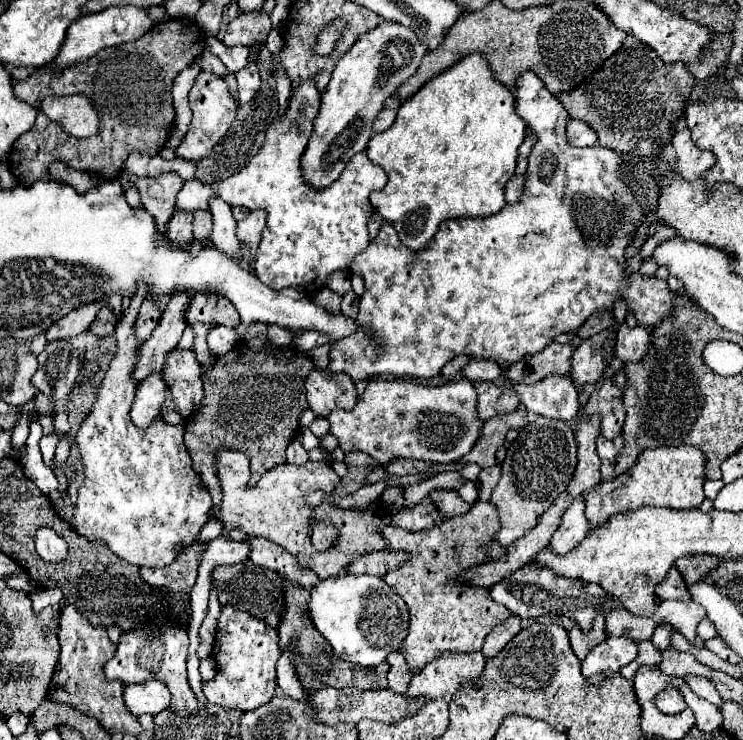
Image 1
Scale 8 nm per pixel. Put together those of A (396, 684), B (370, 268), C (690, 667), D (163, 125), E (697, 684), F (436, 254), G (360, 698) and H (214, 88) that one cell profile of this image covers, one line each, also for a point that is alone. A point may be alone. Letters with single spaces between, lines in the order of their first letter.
A
B F
C
D
E
G
H

